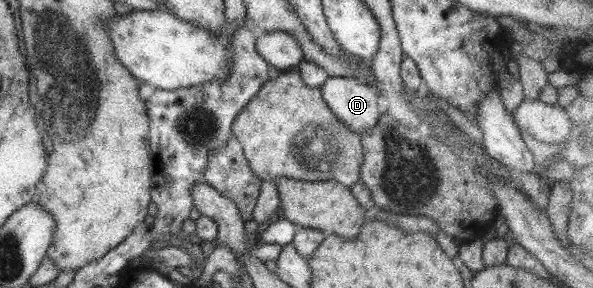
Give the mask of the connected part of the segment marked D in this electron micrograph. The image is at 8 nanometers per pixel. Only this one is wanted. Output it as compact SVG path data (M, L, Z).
M329 77L320 90L330 111L338 116L338 120L341 120L352 133L362 136L370 133L378 124L381 113L378 109L379 94L375 87L361 83L354 77Z

